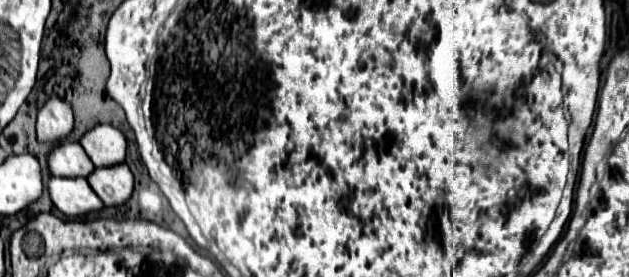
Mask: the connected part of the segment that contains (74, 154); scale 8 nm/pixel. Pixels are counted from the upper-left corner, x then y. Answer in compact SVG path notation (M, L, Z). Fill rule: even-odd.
M78 142L58 144L48 156L48 164L52 174L62 178L86 178L92 174L92 168L96 168Z

